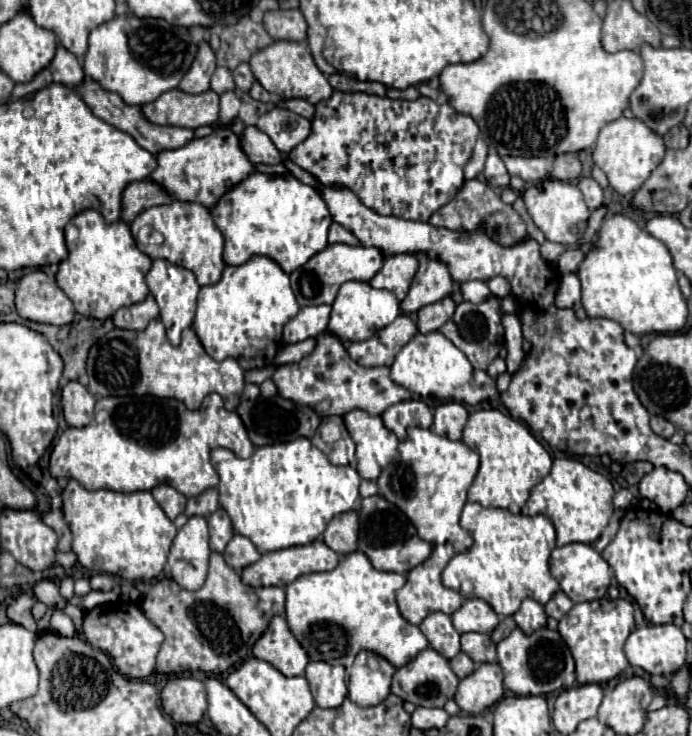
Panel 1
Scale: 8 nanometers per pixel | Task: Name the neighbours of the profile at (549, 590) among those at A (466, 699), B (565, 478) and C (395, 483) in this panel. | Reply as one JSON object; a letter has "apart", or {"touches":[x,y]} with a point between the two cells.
{"A":"apart","B":{"touches":[549,519]},"C":{"touches":[466,530]}}

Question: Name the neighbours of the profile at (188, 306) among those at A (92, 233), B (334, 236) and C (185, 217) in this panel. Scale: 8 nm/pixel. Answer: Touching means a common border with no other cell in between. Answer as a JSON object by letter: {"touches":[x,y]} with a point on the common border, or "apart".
{"A":{"touches":[145,276]},"B":"apart","C":{"touches":[182,266]}}

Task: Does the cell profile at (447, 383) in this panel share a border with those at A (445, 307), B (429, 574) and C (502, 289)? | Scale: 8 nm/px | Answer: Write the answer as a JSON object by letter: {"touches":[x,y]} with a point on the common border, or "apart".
{"A":{"touches":[427,332]},"B":"apart","C":"apart"}

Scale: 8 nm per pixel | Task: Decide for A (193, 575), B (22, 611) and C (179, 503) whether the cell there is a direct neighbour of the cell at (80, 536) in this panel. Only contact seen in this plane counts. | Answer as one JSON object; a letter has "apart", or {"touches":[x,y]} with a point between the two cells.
{"A":{"touches":[170,548]},"B":"apart","C":{"touches":[160,506]}}

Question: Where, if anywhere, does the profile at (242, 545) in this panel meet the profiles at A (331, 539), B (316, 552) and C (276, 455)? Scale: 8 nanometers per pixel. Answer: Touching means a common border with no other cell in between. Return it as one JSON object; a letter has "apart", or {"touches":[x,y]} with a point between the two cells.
{"A":"apart","B":{"touches":[249,564]},"C":{"touches":[250,540]}}

